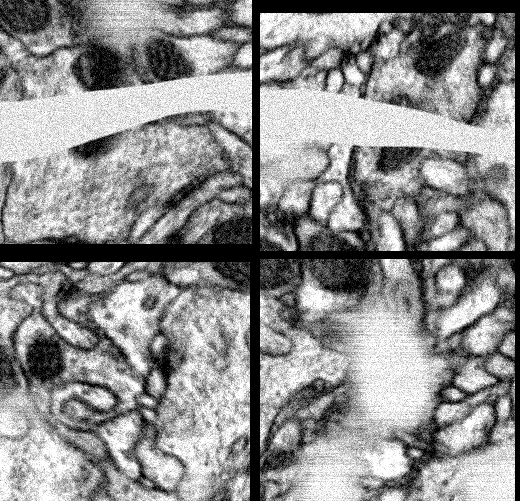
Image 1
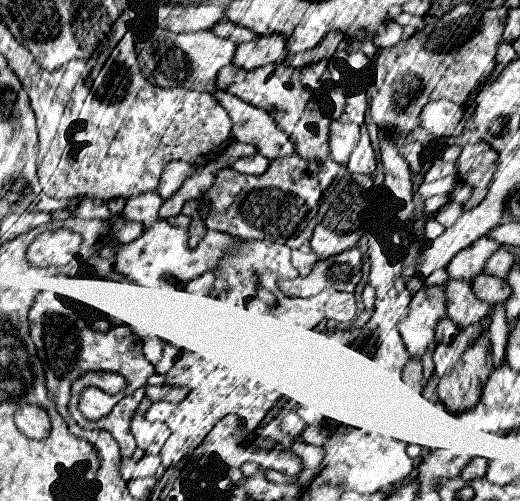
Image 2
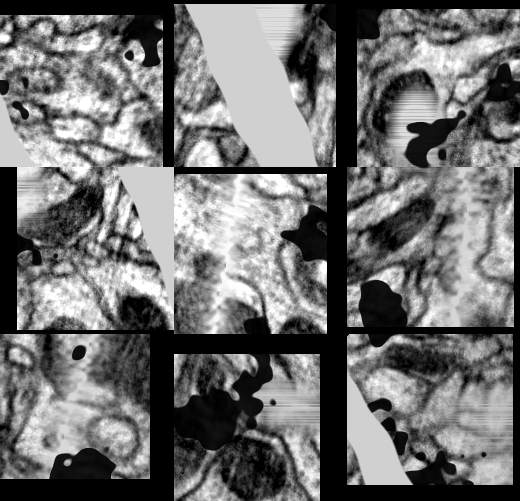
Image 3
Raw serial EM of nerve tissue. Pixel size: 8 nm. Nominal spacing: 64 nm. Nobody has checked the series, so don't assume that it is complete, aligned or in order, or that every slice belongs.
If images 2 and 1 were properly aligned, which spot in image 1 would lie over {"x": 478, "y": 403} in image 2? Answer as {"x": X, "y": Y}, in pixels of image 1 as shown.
{"x": 481, "y": 441}

